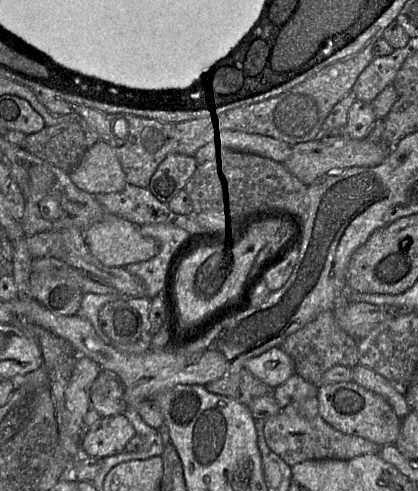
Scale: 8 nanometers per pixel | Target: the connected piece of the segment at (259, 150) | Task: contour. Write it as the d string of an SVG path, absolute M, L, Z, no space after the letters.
M234 131L219 134L212 140L232 150L260 155L279 163L284 163L292 153L292 145L261 134Z

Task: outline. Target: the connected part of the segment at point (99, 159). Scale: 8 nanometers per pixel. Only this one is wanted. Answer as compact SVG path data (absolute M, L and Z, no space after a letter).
M104 142L89 147L69 177L79 189L96 196L122 191L128 185L115 150Z

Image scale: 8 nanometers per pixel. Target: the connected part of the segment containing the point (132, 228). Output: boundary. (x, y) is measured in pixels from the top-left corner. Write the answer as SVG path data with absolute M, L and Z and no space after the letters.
M106 214L103 219L86 228L83 234L91 254L108 267L126 267L147 261L160 251L160 243L156 239L144 236L139 226L113 214Z

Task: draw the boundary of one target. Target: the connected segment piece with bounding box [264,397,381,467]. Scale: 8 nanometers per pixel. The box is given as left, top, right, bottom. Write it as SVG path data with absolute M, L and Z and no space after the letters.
M305 398L291 403L265 421L264 436L270 449L290 467L307 460L349 460L364 454L378 454L381 446L352 434L345 434L328 424L319 413L317 398Z

